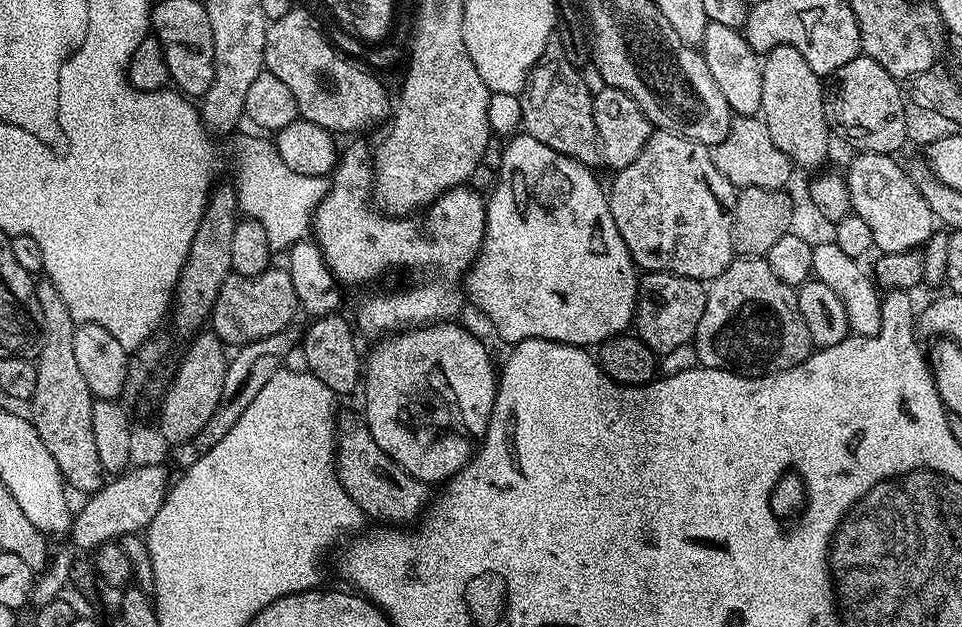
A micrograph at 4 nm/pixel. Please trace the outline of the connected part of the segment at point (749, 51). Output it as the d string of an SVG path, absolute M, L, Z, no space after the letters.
M708 21L702 45L702 55L714 78L718 90L726 97L730 110L736 116L756 116L762 106L762 63L761 53L750 46L739 28L721 26L719 22Z

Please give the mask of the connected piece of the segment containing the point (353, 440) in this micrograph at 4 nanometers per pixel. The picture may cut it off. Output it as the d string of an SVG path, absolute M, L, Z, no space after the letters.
M341 423L339 425L336 434L336 476L340 480L340 485L346 490L346 494L350 494L350 498L364 511L365 517L369 521L380 520L376 522L384 526L411 525L408 523L411 520L419 521L422 513L430 504L429 485L423 484L420 480L416 480L410 474L402 471L378 446L378 442L374 442L374 438L363 423Z

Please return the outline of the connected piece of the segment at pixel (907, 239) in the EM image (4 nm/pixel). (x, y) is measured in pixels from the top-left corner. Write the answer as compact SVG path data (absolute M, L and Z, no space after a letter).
M862 152L853 157L852 165L846 171L851 211L870 226L875 247L880 248L881 253L923 249L933 234L934 217L906 168L892 156L873 152Z

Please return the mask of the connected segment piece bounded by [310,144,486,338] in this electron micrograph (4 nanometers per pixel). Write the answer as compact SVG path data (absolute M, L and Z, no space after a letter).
M352 144L339 153L335 168L330 173L328 193L312 214L311 235L314 243L324 256L324 264L332 272L332 277L341 285L364 284L376 280L391 268L405 268L412 272L412 285L401 292L384 292L381 296L368 296L356 308L354 328L361 337L383 338L410 328L426 324L442 324L457 319L460 307L465 307L466 297L462 291L464 277L476 255L480 252L482 238L486 230L486 200L482 195L471 192L471 187L452 188L440 195L433 204L415 213L411 218L385 216L377 210L372 198L372 158L374 152L364 144Z

